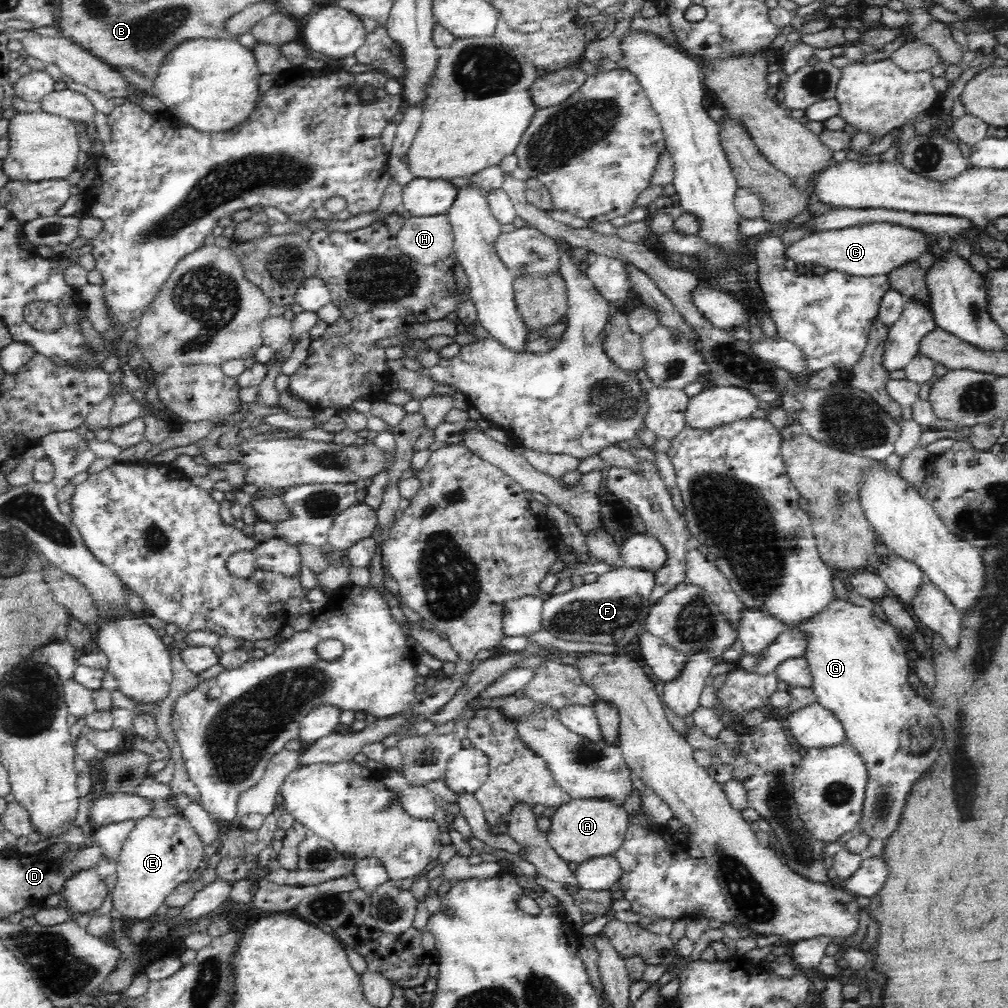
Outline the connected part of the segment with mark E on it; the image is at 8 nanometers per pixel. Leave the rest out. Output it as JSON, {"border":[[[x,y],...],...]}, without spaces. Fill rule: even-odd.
{"border":[[[182,815],[147,816],[137,820],[123,840],[116,862],[117,881],[112,890],[114,908],[125,921],[155,918],[157,908],[180,884],[190,880],[203,860],[204,841]]]}

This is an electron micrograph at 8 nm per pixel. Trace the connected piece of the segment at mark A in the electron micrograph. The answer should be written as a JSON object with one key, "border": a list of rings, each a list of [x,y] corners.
{"border":[[[571,797],[559,804],[551,817],[552,826],[548,832],[548,844],[567,863],[582,864],[595,856],[614,855],[622,844],[628,824],[628,812],[616,799],[606,797]]]}

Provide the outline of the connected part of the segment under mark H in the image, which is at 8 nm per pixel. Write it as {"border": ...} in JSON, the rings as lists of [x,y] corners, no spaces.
{"border":[[[445,214],[436,216],[410,216],[397,234],[398,251],[421,266],[434,266],[436,262],[453,255],[455,239],[450,219]]]}

